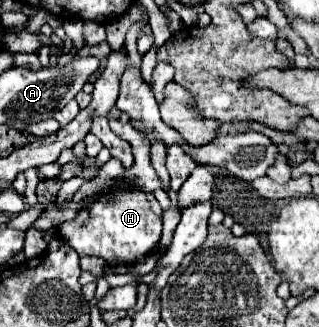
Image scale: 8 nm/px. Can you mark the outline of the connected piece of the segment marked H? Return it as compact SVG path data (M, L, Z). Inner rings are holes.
M115 187L111 199L93 199L87 207L79 209L75 219L57 227L63 241L73 247L79 257L101 257L107 265L135 263L145 259L161 239L161 217L157 217L147 201L147 195L139 189Z

